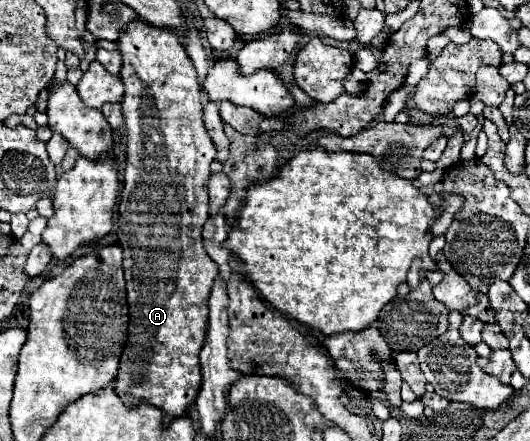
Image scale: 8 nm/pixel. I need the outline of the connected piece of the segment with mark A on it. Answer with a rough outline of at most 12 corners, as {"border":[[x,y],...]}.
{"border":[[120,31],[130,305],[116,393],[164,423],[200,389],[218,265],[182,37]]}

